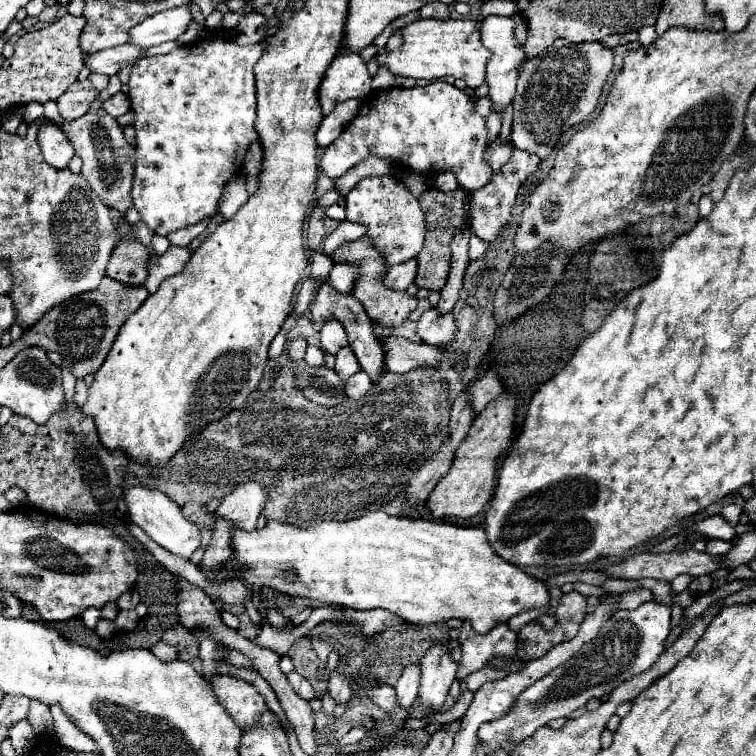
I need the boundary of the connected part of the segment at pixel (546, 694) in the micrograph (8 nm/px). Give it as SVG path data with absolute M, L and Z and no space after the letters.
M651 600L635 610L615 610L595 640L581 646L581 650L575 654L577 660L573 656L563 666L531 684L525 692L519 694L519 700L505 716L483 724L479 728L481 742L489 746L489 752L495 752L495 748L511 748L511 744L521 744L549 720L569 716L573 710L583 708L589 698L603 698L611 694L621 682L651 668L651 664L663 652L669 632L671 608L667 604Z

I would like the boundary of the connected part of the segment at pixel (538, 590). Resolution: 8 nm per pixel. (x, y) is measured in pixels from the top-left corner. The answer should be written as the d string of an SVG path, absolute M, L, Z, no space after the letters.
M375 510L355 520L319 522L309 528L269 520L263 528L255 528L251 532L235 526L231 550L233 560L225 562L223 568L227 568L227 572L235 578L243 578L253 584L255 590L273 588L289 596L357 610L383 608L409 624L431 624L461 618L469 620L475 632L483 634L497 622L507 622L515 614L531 608L545 610L549 606L547 586L497 556L481 528L461 528L429 518L401 518Z

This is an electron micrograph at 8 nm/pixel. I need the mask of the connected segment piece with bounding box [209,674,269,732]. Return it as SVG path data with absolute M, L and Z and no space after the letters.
M219 674L211 678L209 686L217 696L219 704L227 710L231 720L239 724L243 732L253 728L257 720L263 716L263 712L269 712L265 696L243 678Z

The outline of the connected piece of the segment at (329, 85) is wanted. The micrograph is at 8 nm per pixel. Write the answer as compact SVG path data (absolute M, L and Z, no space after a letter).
M341 52L331 62L329 72L319 86L319 100L323 112L329 114L339 102L349 98L365 98L371 92L371 76L367 72L365 60L357 52Z

